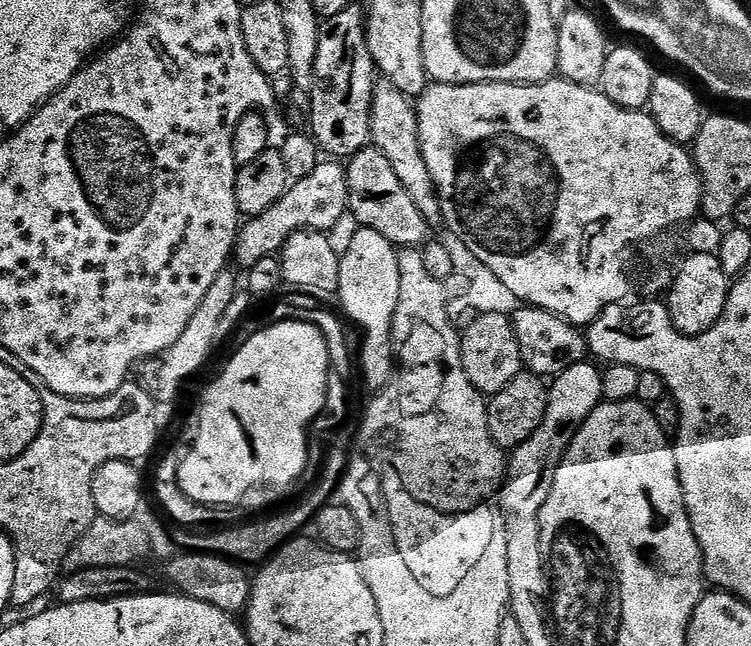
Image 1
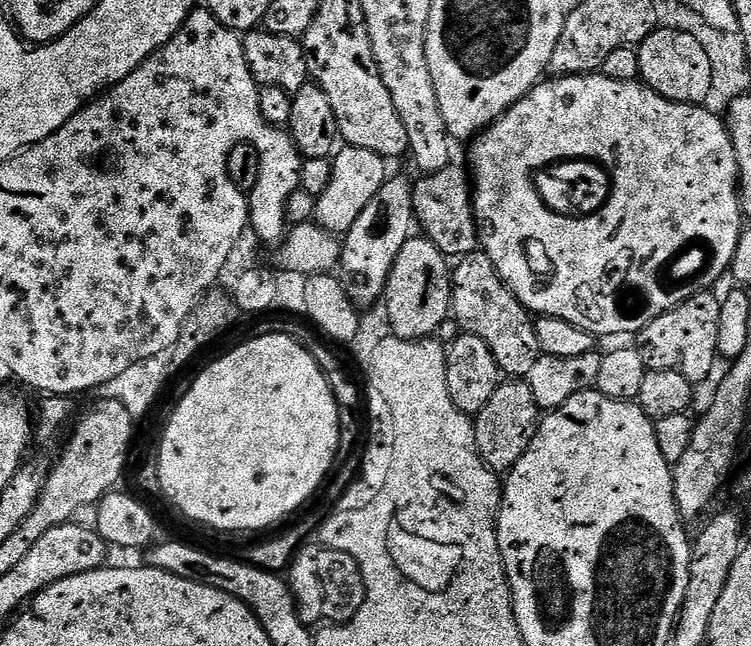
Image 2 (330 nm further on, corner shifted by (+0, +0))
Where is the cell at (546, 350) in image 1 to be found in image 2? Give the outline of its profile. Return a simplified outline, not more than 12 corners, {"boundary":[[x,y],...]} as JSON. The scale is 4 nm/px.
{"boundary":[[482,250],[451,269],[451,315],[501,373],[542,355],[533,317]]}

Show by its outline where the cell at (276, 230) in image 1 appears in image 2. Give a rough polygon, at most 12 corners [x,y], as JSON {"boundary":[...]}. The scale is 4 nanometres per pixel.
{"boundary":[[341,147],[315,223],[347,234],[389,179],[374,150]]}

